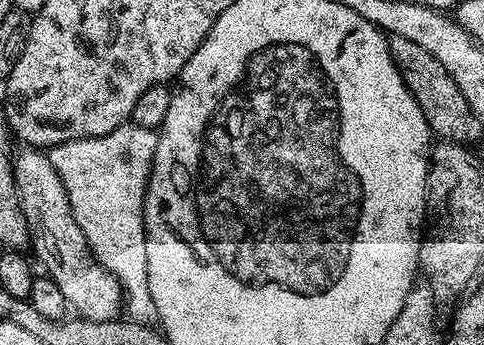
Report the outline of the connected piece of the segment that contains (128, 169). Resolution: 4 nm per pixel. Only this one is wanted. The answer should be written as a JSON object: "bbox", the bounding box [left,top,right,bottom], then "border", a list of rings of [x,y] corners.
{"bbox":[47,125,157,324],"border":[[[125,125],[102,137],[68,139],[47,152],[66,189],[72,216],[86,237],[88,250],[120,283],[127,318],[145,324],[156,319],[146,277],[144,194],[157,138],[156,131]]]}

